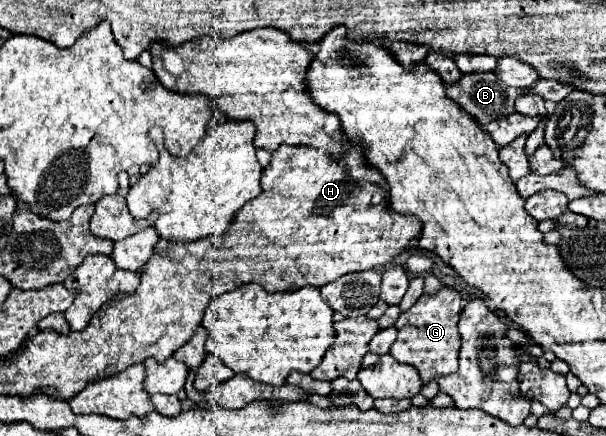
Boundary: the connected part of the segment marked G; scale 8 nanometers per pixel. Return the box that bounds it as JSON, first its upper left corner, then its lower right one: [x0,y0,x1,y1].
[390,286,462,384]

